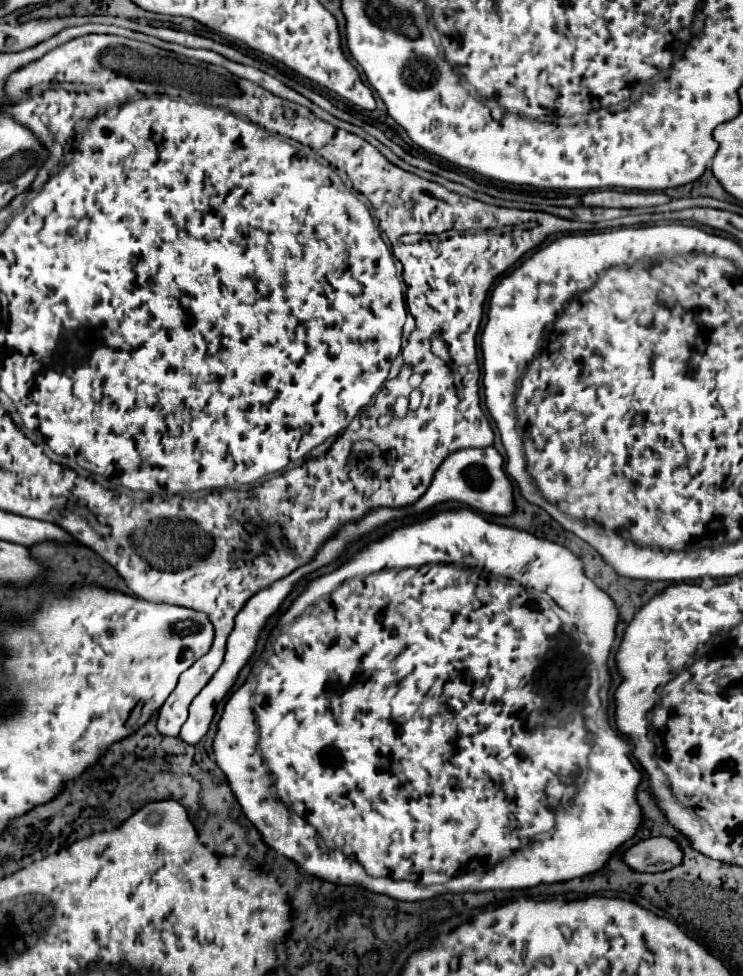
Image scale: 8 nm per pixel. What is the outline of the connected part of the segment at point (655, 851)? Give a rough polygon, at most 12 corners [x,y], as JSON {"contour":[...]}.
{"contour":[[670,838],[630,846],[622,860],[636,872],[664,872],[682,862]]}

